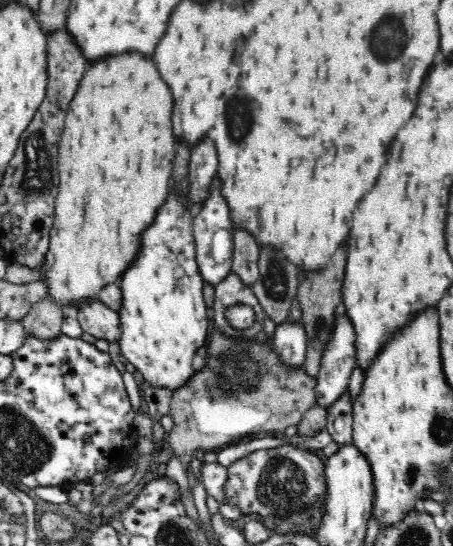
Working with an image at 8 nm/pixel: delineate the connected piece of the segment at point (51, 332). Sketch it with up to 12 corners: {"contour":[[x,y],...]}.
{"contour":[[47,296],[21,322],[27,335],[62,334],[61,306]]}

